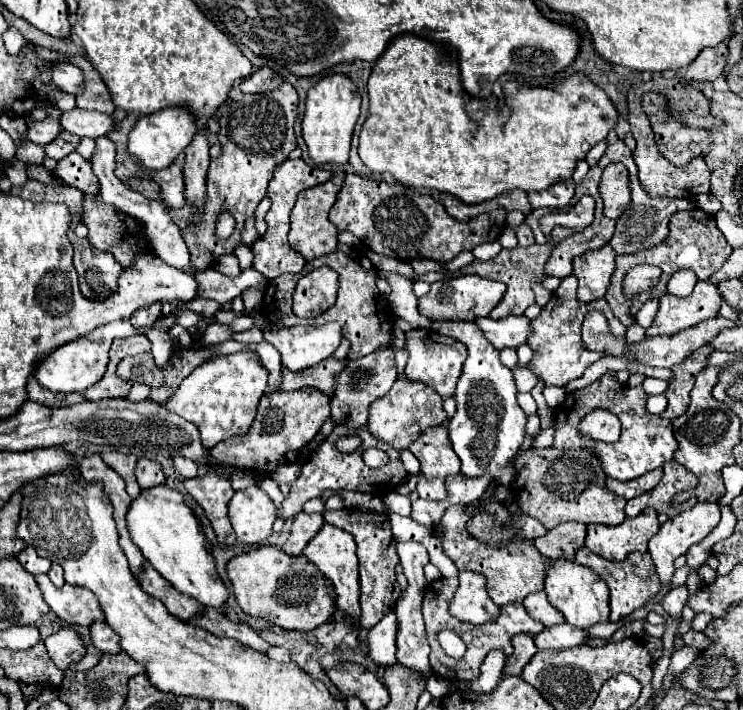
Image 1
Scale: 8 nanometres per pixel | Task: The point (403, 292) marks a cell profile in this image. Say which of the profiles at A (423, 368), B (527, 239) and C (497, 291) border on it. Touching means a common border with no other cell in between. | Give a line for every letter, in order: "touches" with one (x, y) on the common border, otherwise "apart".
A: touches (422, 328)
B: apart
C: touches (420, 312)

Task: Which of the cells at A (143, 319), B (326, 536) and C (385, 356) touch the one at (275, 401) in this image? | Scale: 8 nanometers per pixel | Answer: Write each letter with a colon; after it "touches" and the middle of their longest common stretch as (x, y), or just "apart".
A: apart
B: apart
C: touches (329, 405)

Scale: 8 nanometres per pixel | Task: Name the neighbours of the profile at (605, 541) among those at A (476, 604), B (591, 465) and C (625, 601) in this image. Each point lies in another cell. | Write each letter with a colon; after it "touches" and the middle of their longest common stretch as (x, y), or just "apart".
A: apart
B: touches (606, 524)
C: touches (628, 555)

